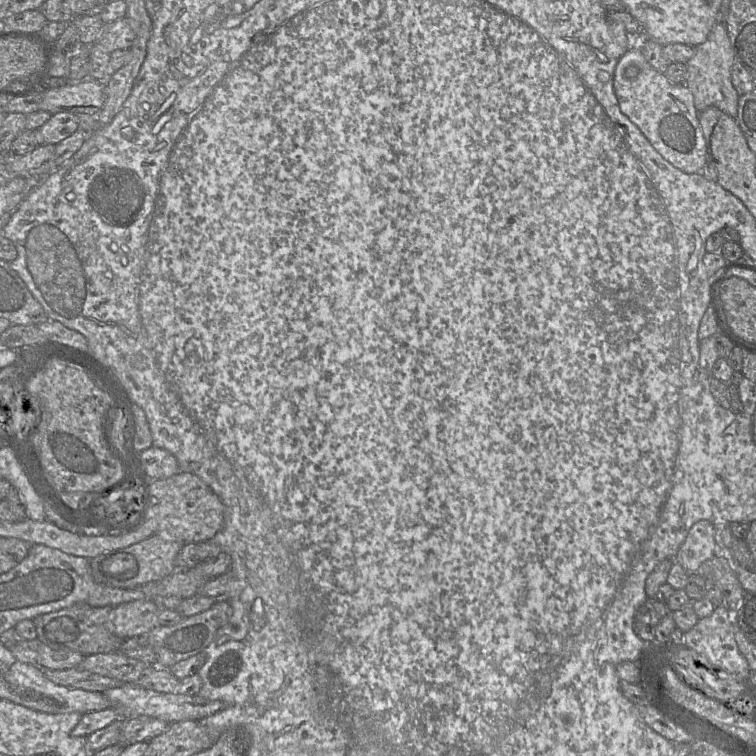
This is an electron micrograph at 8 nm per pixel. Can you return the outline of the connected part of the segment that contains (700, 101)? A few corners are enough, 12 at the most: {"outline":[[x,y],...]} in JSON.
{"outline":[[724,22],[694,47],[685,85],[699,112],[736,118],[734,52]]}

